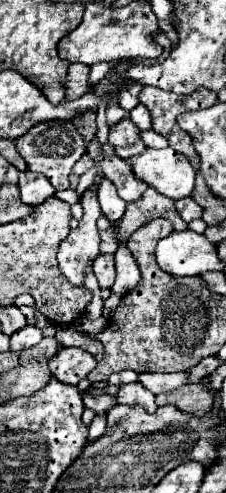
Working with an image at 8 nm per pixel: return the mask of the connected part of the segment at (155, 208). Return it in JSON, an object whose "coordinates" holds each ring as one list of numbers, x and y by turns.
{"coordinates":[[148,188,140,200,128,204,126,214,122,216,120,226,118,226,120,228,118,230,120,244,126,244,128,238,132,236,132,232,136,232,140,226,144,226,146,222,150,222,154,218,170,220,174,230,186,230,188,228,188,224,178,216,178,212,174,208,174,200,160,196,158,192,154,192,154,188]]}

